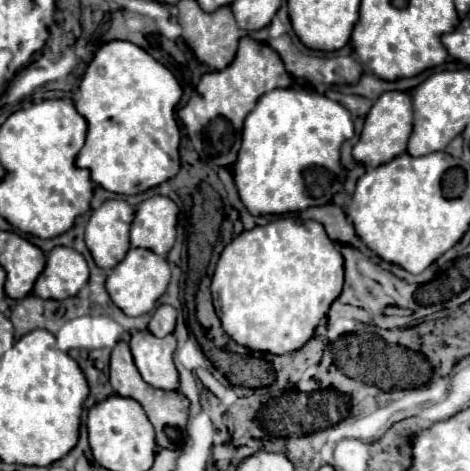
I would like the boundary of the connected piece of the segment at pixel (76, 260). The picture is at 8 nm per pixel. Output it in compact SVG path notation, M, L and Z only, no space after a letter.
M55 247L39 275L33 293L41 299L73 297L89 279L89 267L81 253L71 247Z

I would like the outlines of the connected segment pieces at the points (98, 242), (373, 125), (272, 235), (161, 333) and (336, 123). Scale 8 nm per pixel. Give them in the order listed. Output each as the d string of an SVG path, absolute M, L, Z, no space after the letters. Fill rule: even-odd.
M109 199L93 211L85 227L85 243L101 269L115 267L129 249L133 207L121 199Z
M387 91L375 101L371 111L367 113L361 137L353 147L353 157L363 165L371 165L371 167L383 165L385 161L391 161L393 157L405 153L411 129L413 129L413 105L409 93Z
M281 217L263 227L253 227L237 235L221 253L213 281L213 305L221 319L225 333L239 345L255 351L267 351L283 355L303 347L317 323L325 317L331 303L339 297L343 287L343 255L335 243L327 237L325 229L317 221L303 221L299 217Z
M159 305L149 321L149 331L155 337L165 337L175 329L175 309L171 305Z
M301 86L273 89L269 93L263 93L255 109L245 119L241 149L233 165L235 187L247 211L251 215L281 215L331 203L333 195L343 189L343 183L339 179L339 149L341 143L349 137L353 137L353 121L351 113L341 103L321 93L301 89Z

